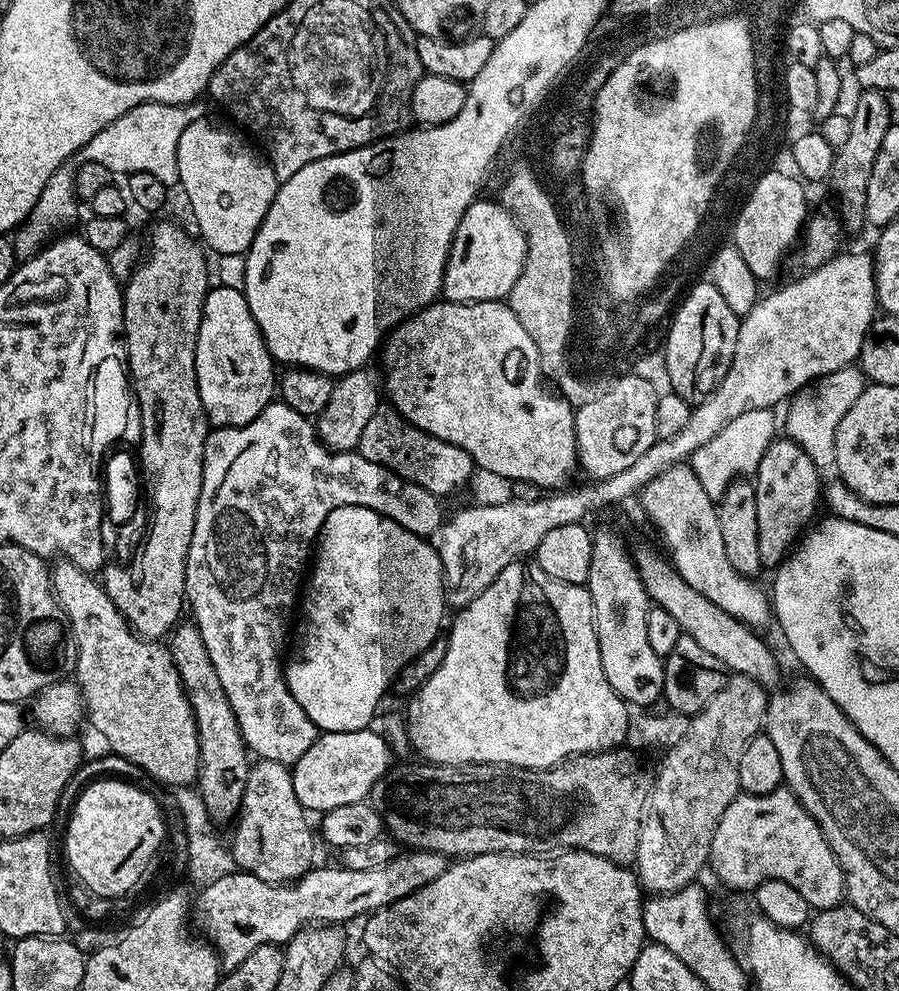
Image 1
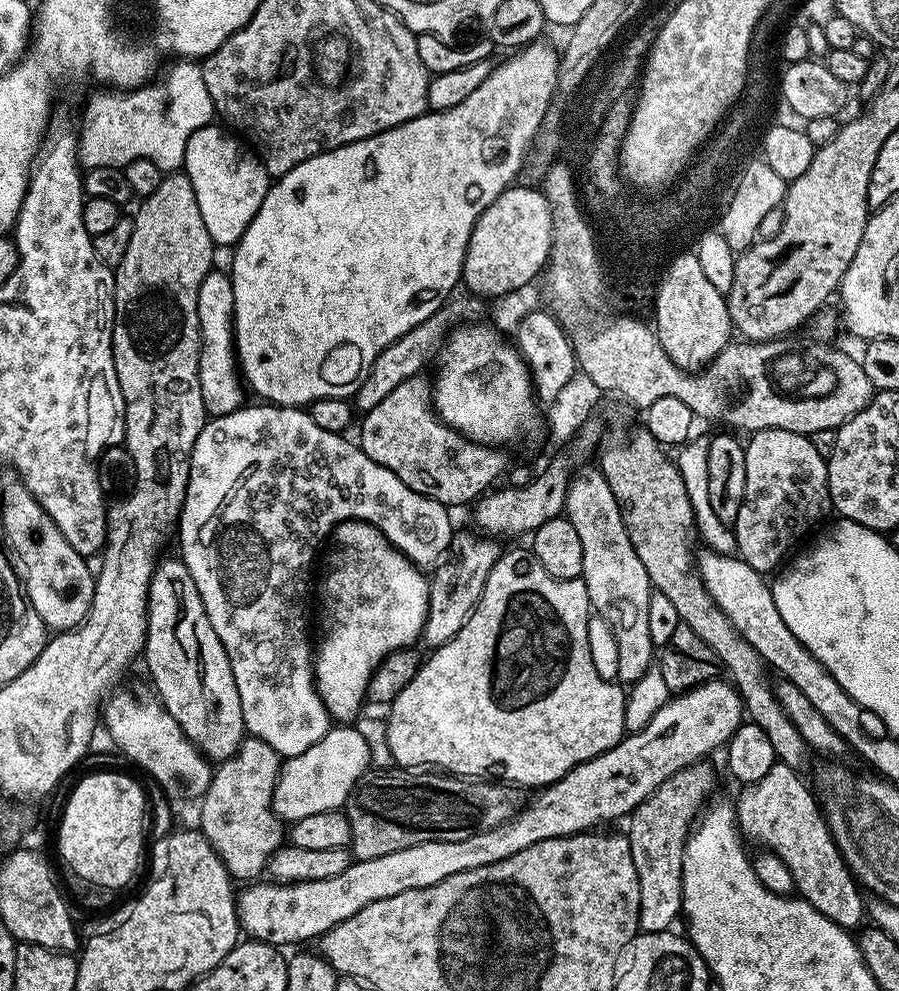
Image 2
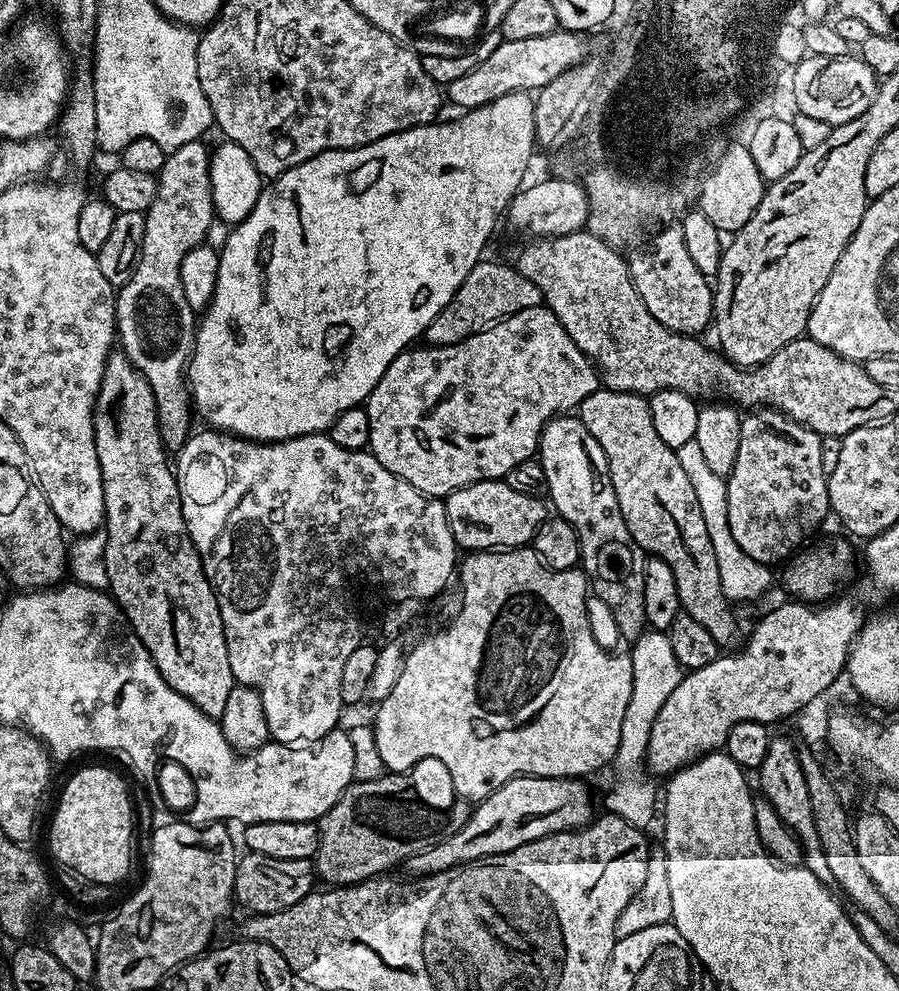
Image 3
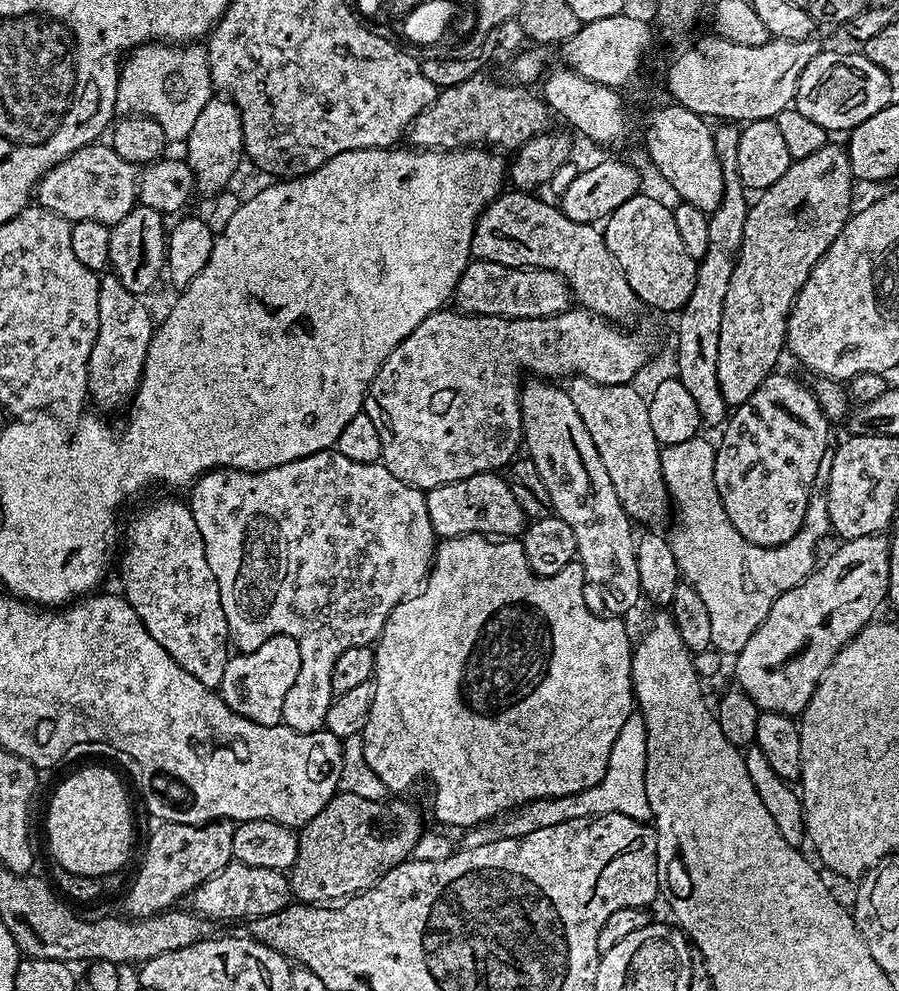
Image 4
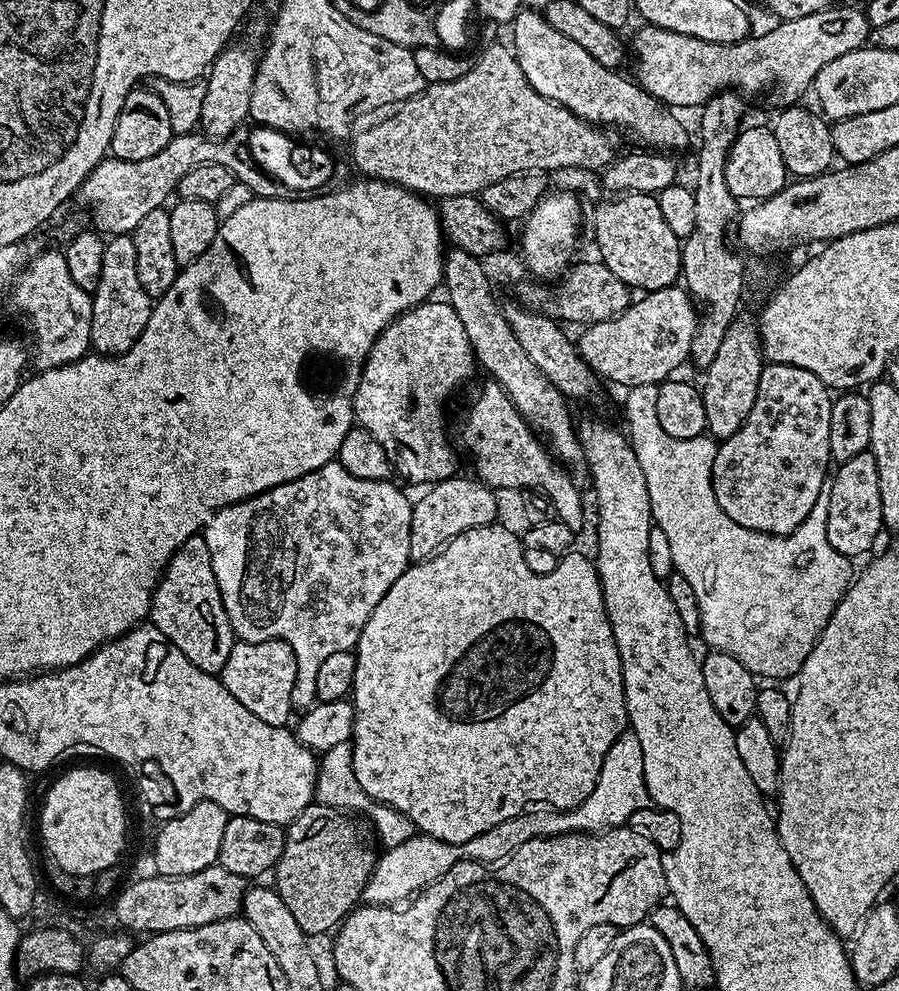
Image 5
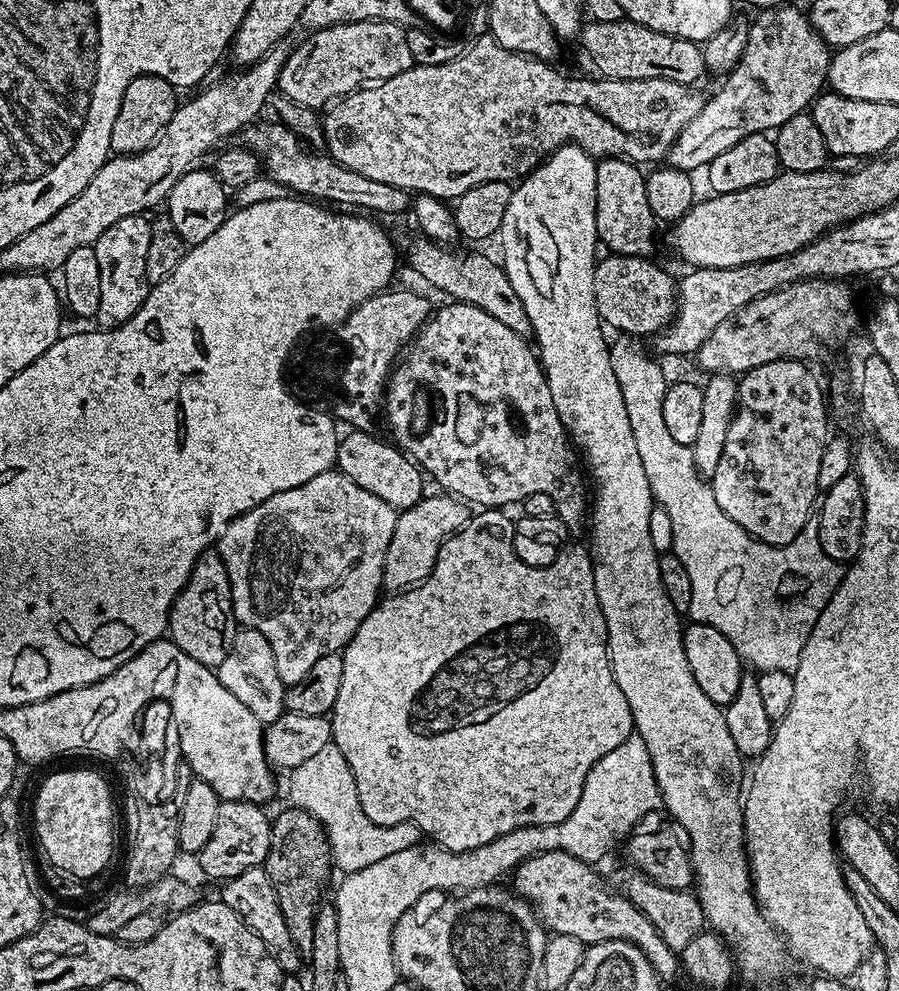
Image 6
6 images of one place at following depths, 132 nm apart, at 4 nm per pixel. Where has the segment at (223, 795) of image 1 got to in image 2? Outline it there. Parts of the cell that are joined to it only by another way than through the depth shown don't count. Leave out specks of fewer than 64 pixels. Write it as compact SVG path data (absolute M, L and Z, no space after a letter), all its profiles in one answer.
M179 558L161 559L152 573L152 581L148 587L148 633L142 660L148 663L148 672L152 675L153 686L156 687L155 695L164 709L172 715L174 722L182 726L196 749L212 762L228 760L235 755L246 737L242 698L238 698L238 686L234 686L234 670L230 670L230 658L218 634L214 634L210 618L206 618L206 606L202 606L198 586L194 586L194 578L190 578L188 567Z

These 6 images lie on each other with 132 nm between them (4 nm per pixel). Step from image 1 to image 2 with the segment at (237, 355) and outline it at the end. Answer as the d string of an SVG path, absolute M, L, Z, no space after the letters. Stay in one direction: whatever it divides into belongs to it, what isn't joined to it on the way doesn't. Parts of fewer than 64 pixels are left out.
M210 271L206 274L206 278L202 278L202 286L198 286L198 322L200 323L200 365L198 366L198 378L202 386L202 402L204 403L204 411L209 417L221 416L222 414L230 414L234 410L245 407L244 392L246 396L246 388L242 383L239 367L236 363L236 332L232 329L232 319L234 318L234 286L229 273Z

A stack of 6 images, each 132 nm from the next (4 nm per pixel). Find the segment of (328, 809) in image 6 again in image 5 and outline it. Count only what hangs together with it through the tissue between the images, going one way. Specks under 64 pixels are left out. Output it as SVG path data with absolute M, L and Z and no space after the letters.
M341 742L339 746L326 750L319 757L316 765L316 794L314 800L317 804L337 808L339 812L359 814L370 825L375 839L377 841L380 839L384 843L383 847L385 849L406 842L411 836L417 835L418 832L416 824L410 822L410 818L406 818L406 814L402 814L385 804L378 803L374 798L370 798L370 794L366 794L366 790L362 790L362 786L358 786L358 778L354 778L354 754L349 742Z

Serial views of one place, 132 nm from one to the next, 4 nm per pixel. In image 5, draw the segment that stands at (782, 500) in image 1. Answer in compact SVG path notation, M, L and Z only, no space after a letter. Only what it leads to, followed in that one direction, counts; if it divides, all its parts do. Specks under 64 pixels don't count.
M765 363L762 374L758 378L758 398L754 398L754 407L750 409L746 422L742 422L738 431L730 434L730 438L719 441L712 467L712 485L714 486L714 494L718 498L718 506L722 506L722 510L726 510L726 514L730 514L730 518L734 518L734 522L738 522L738 526L746 526L746 530L765 532L768 536L789 536L798 526L802 526L806 514L810 514L810 510L814 510L814 502L818 502L822 482L829 475L828 464L830 465L832 460L832 451L830 450L832 401L833 397L830 395L828 387L818 378L814 378L814 374L810 374L810 370L802 370L798 366Z

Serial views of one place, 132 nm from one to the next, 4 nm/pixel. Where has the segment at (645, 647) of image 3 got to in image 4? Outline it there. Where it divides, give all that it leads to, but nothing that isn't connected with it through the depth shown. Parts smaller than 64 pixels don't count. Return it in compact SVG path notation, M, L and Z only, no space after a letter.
M634 714L626 718L622 725L622 734L614 742L614 750L610 750L610 762L606 766L606 774L590 790L582 790L573 796L557 796L550 800L530 800L515 810L509 811L498 830L500 836L518 838L526 834L534 834L542 826L558 826L558 822L570 822L570 818L586 818L602 814L626 814L635 820L645 822L652 820L650 802L646 794L646 754L648 739L644 718Z

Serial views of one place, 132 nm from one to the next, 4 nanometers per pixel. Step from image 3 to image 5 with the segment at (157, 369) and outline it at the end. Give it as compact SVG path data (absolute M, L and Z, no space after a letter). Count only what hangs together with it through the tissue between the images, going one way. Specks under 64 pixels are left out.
M239 40L229 43L227 48L222 49L206 73L199 131L207 136L228 136L249 119L250 94L254 90L254 78L256 67L260 64L261 49L258 44L256 48L252 40Z

